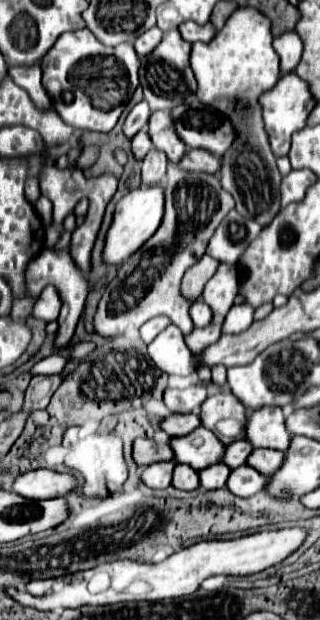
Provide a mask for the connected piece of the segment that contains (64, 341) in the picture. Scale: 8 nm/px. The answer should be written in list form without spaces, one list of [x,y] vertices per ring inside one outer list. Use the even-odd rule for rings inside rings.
[[[69,247],[67,249],[61,249],[61,251],[55,251],[55,249],[47,249],[45,253],[39,253],[37,257],[33,257],[27,265],[27,289],[31,289],[31,293],[35,293],[35,299],[37,295],[40,295],[41,289],[44,289],[45,285],[55,285],[59,295],[61,295],[61,315],[59,315],[59,333],[57,333],[57,341],[55,345],[57,347],[63,347],[63,345],[69,345],[71,337],[73,337],[73,331],[75,331],[75,325],[81,317],[81,311],[83,311],[83,305],[85,305],[85,297],[89,293],[89,281],[87,277],[79,271],[79,267],[75,265],[71,253],[69,253]]]

